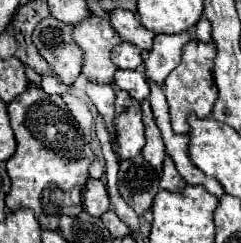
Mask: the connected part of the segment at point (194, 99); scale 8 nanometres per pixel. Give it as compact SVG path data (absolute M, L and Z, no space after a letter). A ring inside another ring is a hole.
M199 40L189 42L183 48L183 60L181 64L173 70L173 74L165 80L165 96L169 102L169 112L171 112L171 124L175 134L187 134L189 132L189 122L187 118L195 114L197 118L209 118L213 114L215 100L219 98L219 90L213 80L213 68L215 68L215 46L205 44Z

